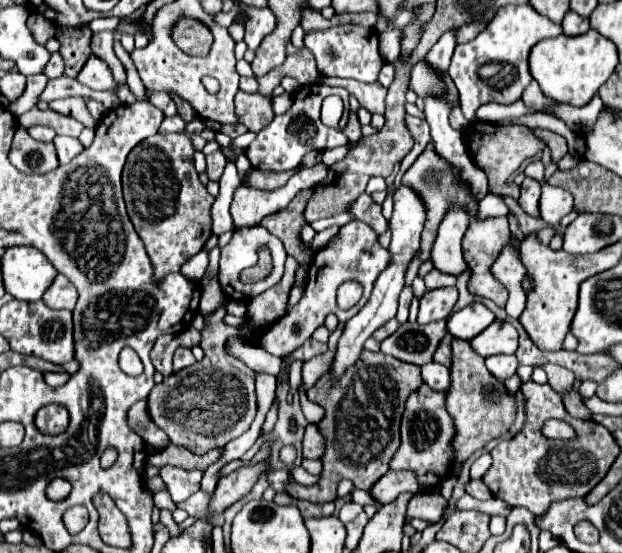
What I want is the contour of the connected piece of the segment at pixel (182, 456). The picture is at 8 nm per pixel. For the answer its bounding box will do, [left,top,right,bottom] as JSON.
[150,444,222,470]

